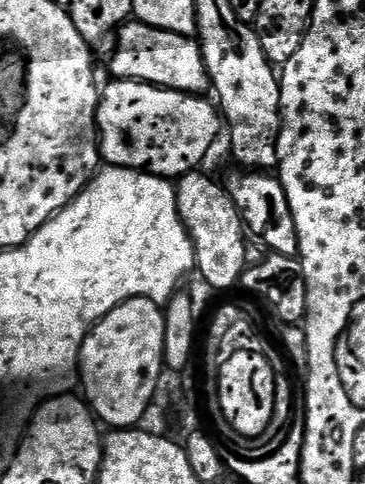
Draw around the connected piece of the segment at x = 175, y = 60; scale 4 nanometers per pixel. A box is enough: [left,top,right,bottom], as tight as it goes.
[110,20,211,96]

